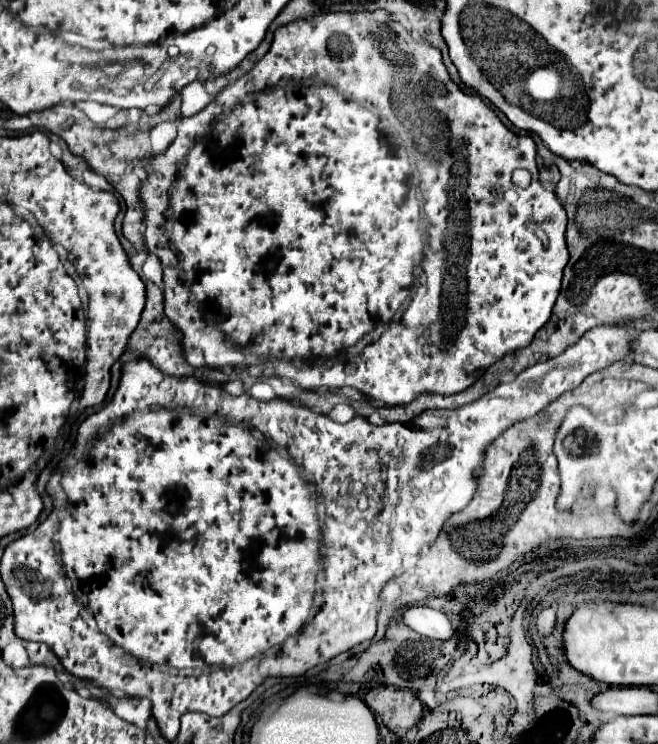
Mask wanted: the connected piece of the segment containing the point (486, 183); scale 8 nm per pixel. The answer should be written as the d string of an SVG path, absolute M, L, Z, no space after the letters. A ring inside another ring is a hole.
M374 9L372 13L320 13L282 25L274 32L270 51L244 77L240 77L234 85L226 87L202 113L194 117L182 117L178 121L176 141L168 147L166 153L152 155L148 163L154 173L147 177L140 188L140 198L145 209L146 227L143 235L148 252L162 259L164 313L182 333L180 345L184 359L192 367L222 369L228 365L236 367L242 353L266 357L261 358L265 361L260 367L258 381L265 380L265 372L275 375L278 397L323 414L328 415L338 403L343 402L351 405L357 415L367 417L367 411L358 411L365 409L367 397L374 405L396 407L412 403L422 393L456 395L468 389L476 383L476 379L484 375L490 365L500 361L504 355L516 349L524 349L532 343L536 331L550 319L554 301L560 293L562 269L568 263L564 237L568 217L556 193L544 189L544 185L540 183L534 139L530 135L518 137L496 117L496 113L478 95L464 93L450 79L448 69L442 63L442 53L436 47L424 45L412 35L402 33L398 23L392 21L386 9ZM443 115L448 121L452 119L452 141L448 141L448 135L444 135L444 118L441 118ZM530 219L534 225L538 225L538 229L542 229L544 237L538 237L528 227ZM380 327L386 327L386 331L376 341L368 343L364 349L352 355L352 347L356 347L368 333L374 333Z

